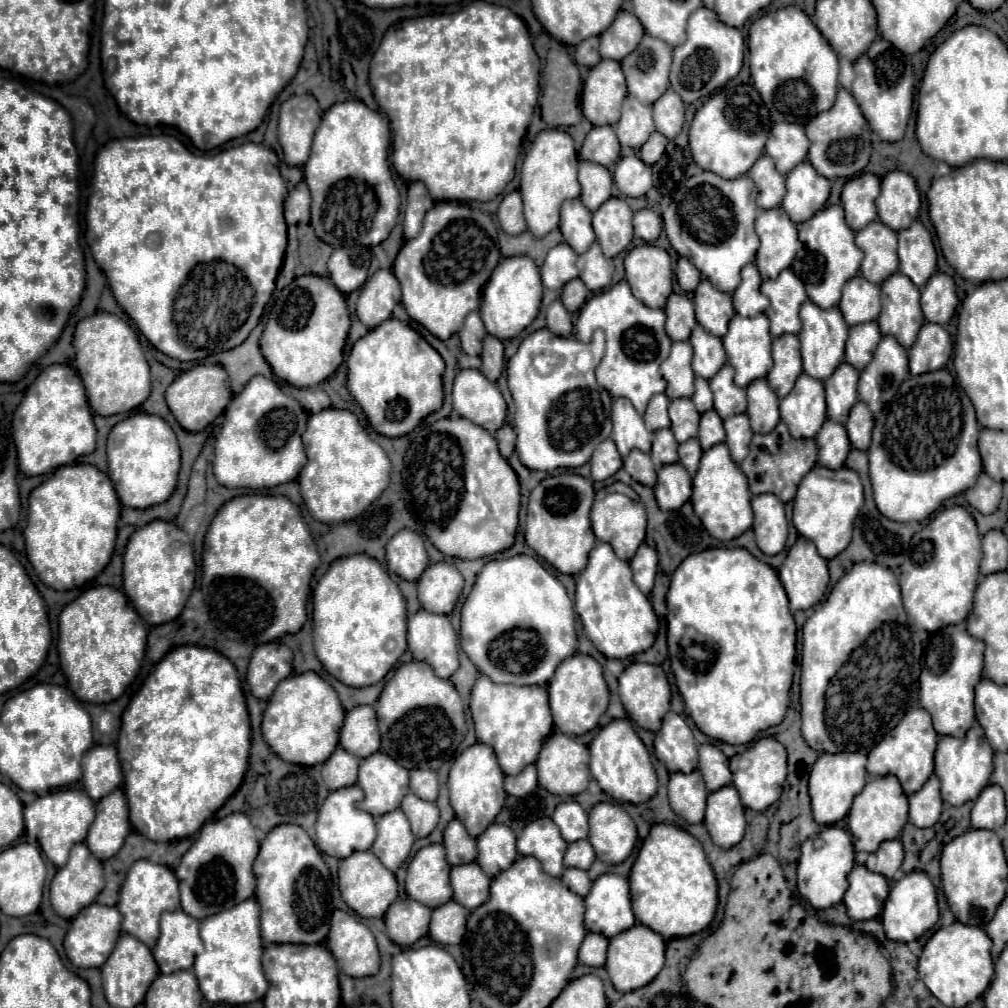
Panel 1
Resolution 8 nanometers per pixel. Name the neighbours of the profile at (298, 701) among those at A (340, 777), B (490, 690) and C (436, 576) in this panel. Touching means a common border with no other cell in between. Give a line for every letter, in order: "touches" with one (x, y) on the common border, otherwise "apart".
A: touches (332, 754)
B: apart
C: apart

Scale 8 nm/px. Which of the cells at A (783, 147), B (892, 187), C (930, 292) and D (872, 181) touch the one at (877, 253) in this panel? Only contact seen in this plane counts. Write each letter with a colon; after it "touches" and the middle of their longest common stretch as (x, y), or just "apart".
A: apart
B: touches (886, 225)
C: apart
D: touches (866, 224)

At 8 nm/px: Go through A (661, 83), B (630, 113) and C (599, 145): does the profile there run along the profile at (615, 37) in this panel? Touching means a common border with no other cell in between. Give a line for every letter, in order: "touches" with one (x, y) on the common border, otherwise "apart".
A: touches (634, 48)
B: apart
C: apart

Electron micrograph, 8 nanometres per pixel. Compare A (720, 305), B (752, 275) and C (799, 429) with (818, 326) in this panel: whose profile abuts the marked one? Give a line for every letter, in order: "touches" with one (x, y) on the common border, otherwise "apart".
A: apart
B: apart
C: touches (812, 376)

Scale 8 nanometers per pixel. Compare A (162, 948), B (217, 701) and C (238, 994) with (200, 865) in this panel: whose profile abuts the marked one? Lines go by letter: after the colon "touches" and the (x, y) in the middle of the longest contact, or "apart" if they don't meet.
A: touches (188, 914)
B: touches (203, 825)
C: touches (226, 908)

